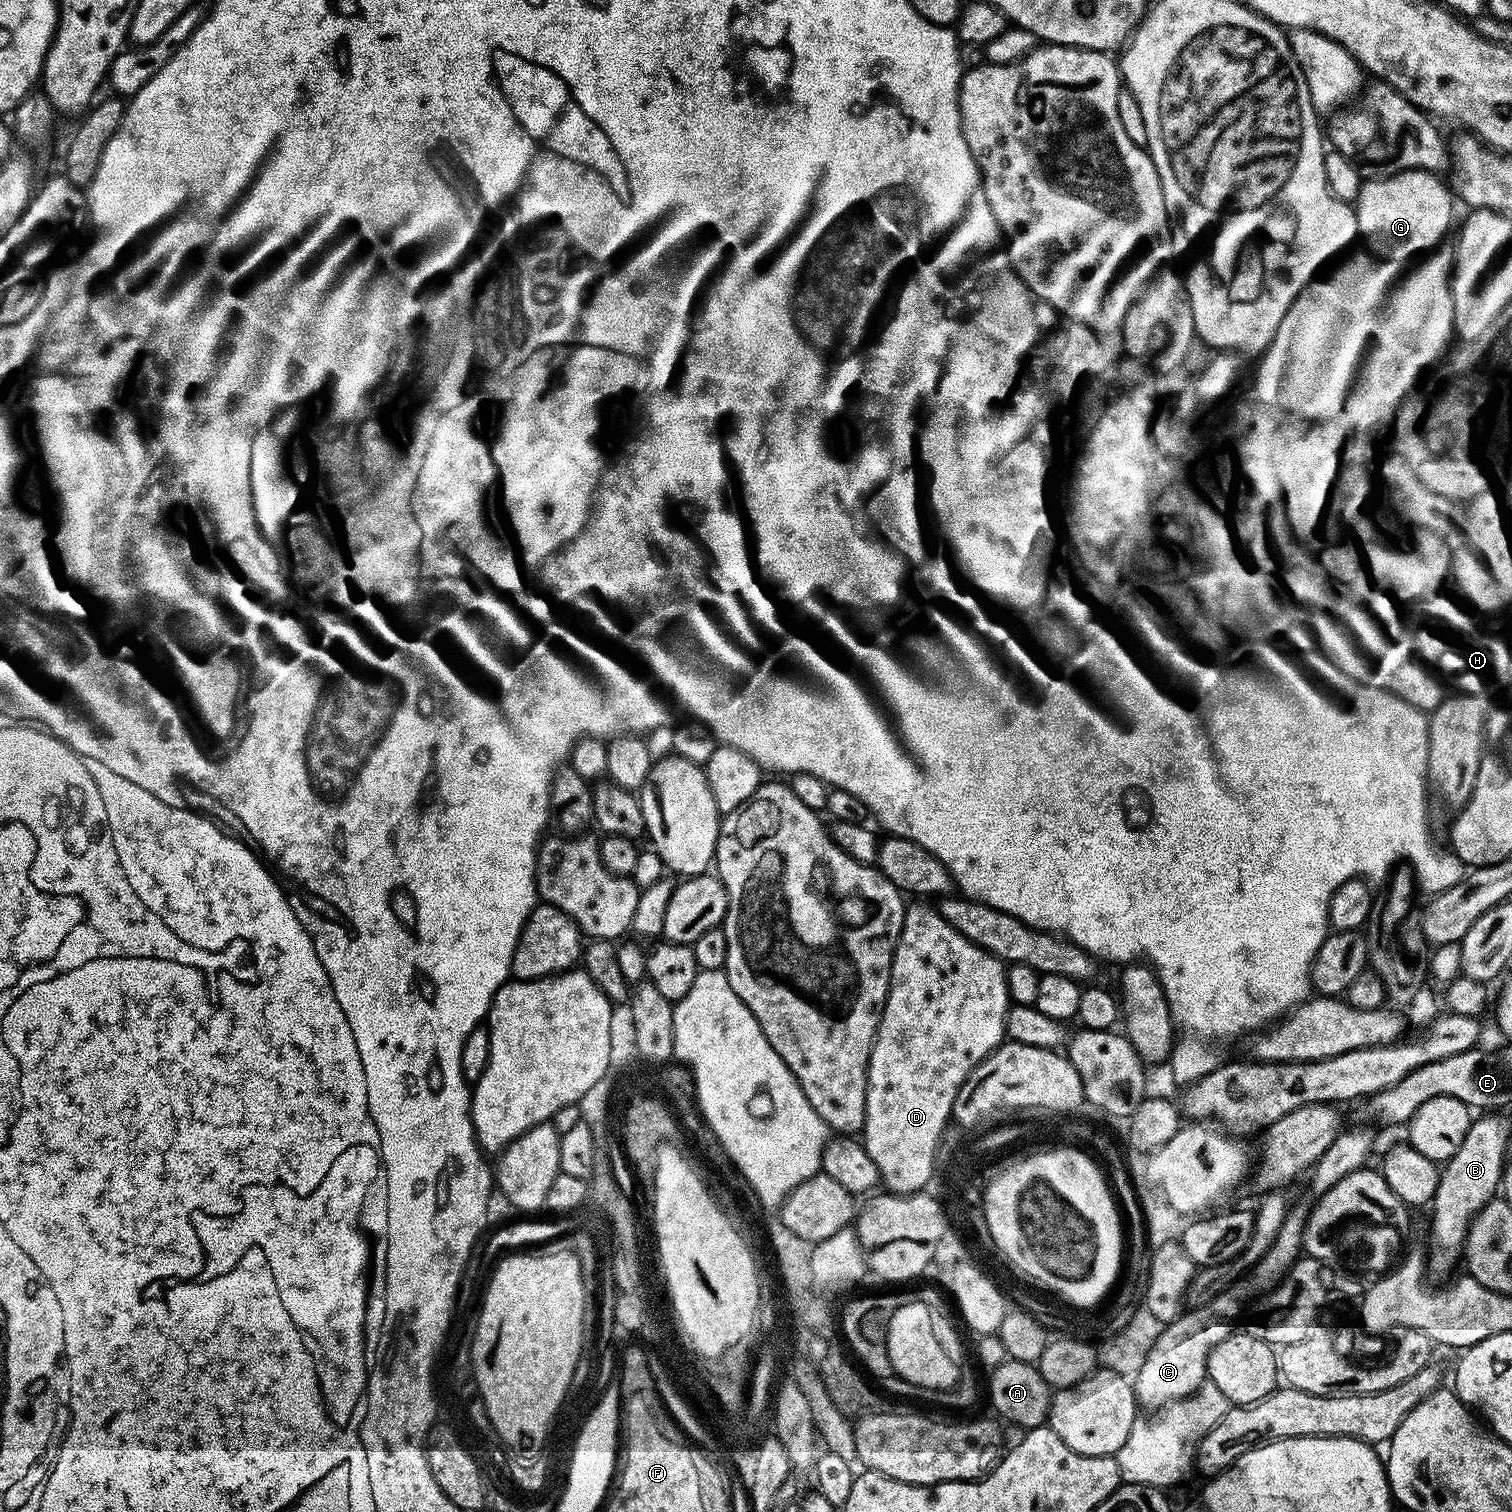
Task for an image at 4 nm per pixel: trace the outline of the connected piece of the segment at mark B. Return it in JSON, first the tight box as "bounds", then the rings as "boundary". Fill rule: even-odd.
{"bounds":[1426,1114,1508,1276],"boundary":[[[1484,1114],[1481,1118],[1473,1119],[1471,1126],[1466,1130],[1466,1138],[1462,1138],[1462,1146],[1443,1165],[1438,1190],[1434,1194],[1430,1211],[1432,1211],[1432,1249],[1426,1252],[1426,1268],[1429,1273],[1436,1276],[1444,1276],[1452,1267],[1455,1266],[1456,1260],[1461,1259],[1464,1243],[1468,1237],[1468,1225],[1477,1212],[1493,1200],[1497,1195],[1498,1189],[1502,1184],[1504,1166],[1506,1157],[1504,1154],[1508,1148],[1508,1124],[1503,1120],[1500,1114]]]}

